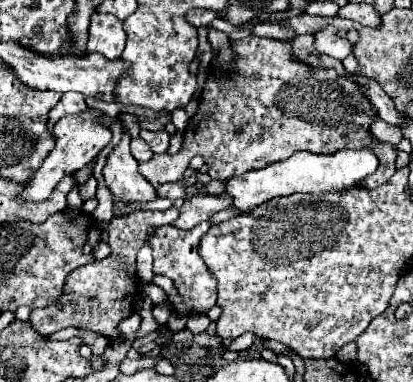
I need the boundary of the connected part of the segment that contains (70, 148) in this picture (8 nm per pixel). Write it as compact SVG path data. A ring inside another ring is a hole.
M84 114L82 116L64 116L64 118L60 118L54 124L52 134L54 134L56 146L50 152L48 160L44 160L42 168L36 170L36 176L32 176L32 180L28 182L26 190L20 194L20 198L24 198L24 200L30 200L30 202L44 200L66 174L74 174L76 170L80 170L82 166L92 162L100 154L100 150L110 144L110 138L112 138L112 130L110 128L106 128L106 126L102 126L98 122L92 122Z

